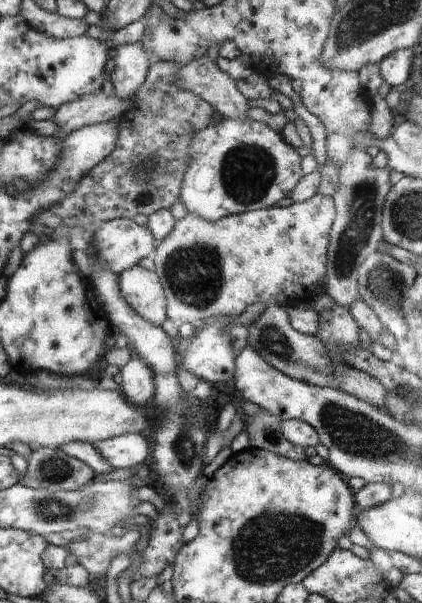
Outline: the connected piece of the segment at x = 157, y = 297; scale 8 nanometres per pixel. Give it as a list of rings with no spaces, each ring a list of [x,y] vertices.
[[[134,265],[118,275],[118,286],[123,299],[142,318],[158,326],[167,319],[164,289],[157,272]]]

